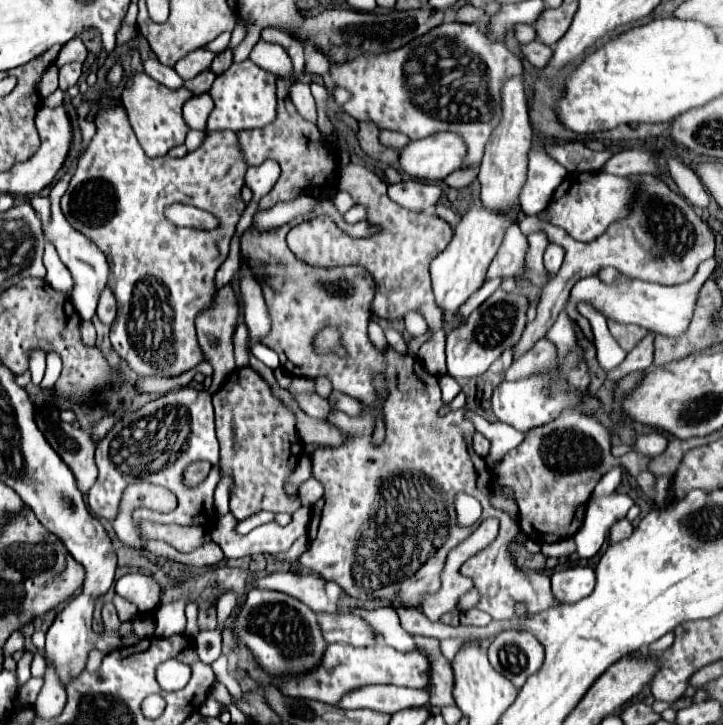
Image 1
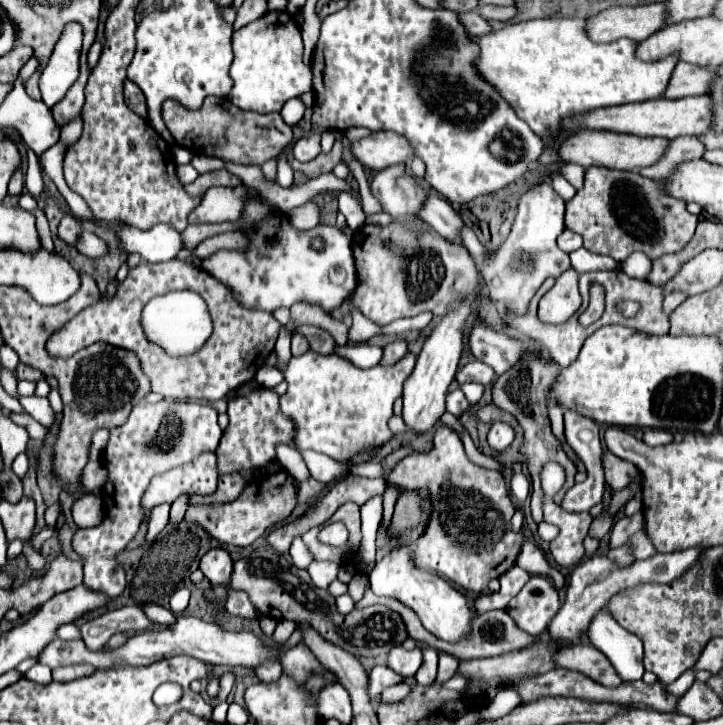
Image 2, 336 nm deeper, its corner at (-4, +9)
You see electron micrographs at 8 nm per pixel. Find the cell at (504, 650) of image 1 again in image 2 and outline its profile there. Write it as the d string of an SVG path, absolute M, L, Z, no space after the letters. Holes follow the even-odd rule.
M532 575L528 585L508 603L506 613L514 619L518 629L538 637L544 633L552 617L560 611L560 595L548 577Z

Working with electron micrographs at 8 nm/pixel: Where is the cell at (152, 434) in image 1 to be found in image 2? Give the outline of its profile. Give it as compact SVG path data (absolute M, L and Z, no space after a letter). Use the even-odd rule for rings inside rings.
M160 401L156 405L138 403L132 409L128 421L110 431L110 441L102 455L102 463L108 469L108 483L104 485L106 517L104 517L102 525L98 525L98 527L78 529L74 535L74 541L72 541L76 553L84 557L84 585L88 589L106 593L108 597L118 597L124 591L124 587L126 587L124 569L118 565L118 561L114 561L114 555L118 555L128 545L128 541L136 535L136 531L139 530L145 518L144 511L140 506L140 497L146 491L148 483L152 481L154 475L166 473L166 471L174 469L176 465L184 465L196 457L200 457L202 453L214 453L220 437L222 437L222 429L218 425L216 409L210 405L194 403L194 401Z

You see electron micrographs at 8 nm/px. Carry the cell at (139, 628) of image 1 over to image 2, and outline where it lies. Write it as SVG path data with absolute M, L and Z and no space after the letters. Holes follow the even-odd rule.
M160 505L160 507L152 509L152 513L148 517L148 531L144 537L144 545L150 545L160 535L160 531L166 527L168 511L170 511L170 505Z

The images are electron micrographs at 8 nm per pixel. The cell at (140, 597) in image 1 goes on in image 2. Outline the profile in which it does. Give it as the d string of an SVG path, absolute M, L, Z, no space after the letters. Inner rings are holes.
M180 497L180 501L176 503L172 503L172 507L170 507L170 527L174 529L174 527L178 527L180 523L182 523L182 519L184 519L184 513L186 513L186 499L188 497Z

